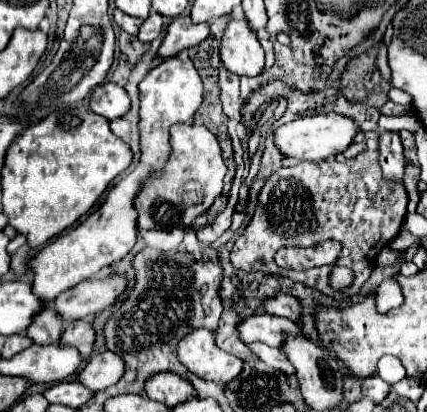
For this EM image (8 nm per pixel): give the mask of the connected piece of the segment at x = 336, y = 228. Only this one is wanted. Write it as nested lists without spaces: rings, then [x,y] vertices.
[[[366,150],[344,162],[302,160],[280,168],[266,180],[264,188],[260,190],[258,208],[242,236],[234,242],[230,260],[238,270],[284,274],[294,282],[302,282],[324,294],[332,294],[328,282],[332,272],[330,266],[304,272],[284,270],[276,266],[274,254],[280,250],[280,246],[312,246],[316,242],[334,238],[342,242],[342,254],[336,266],[346,266],[354,274],[352,286],[344,290],[344,296],[352,296],[370,278],[380,250],[398,236],[406,218],[406,204],[408,196],[404,190],[400,190],[400,182],[386,180],[382,176],[378,152],[374,150]]]

